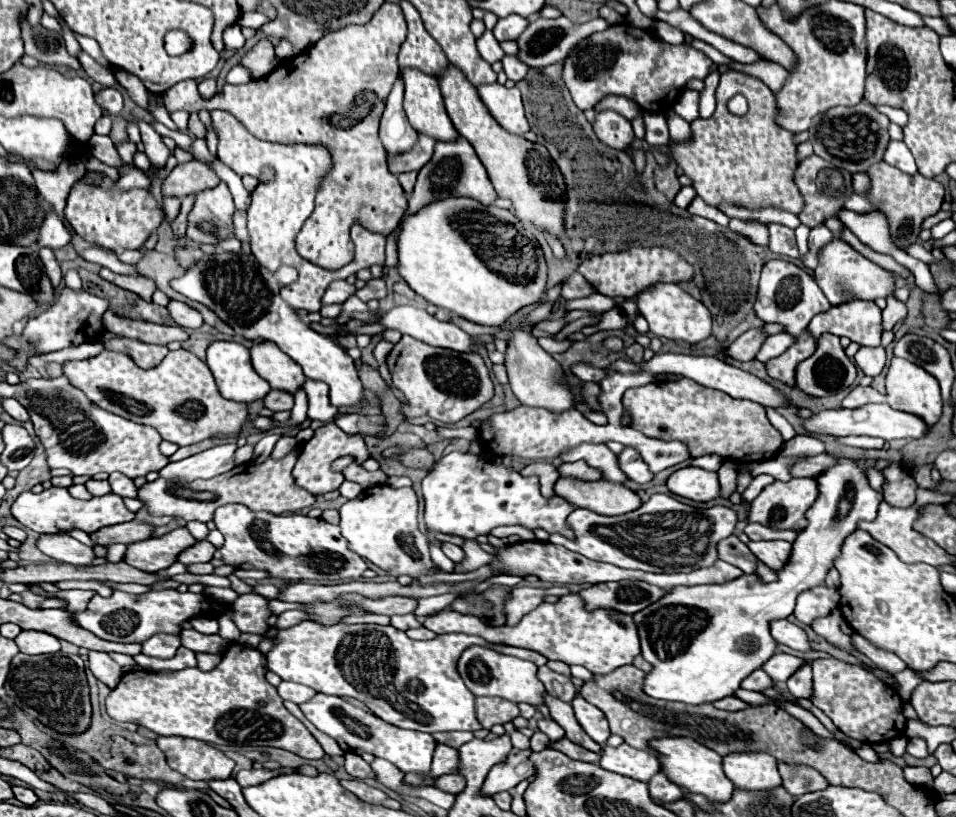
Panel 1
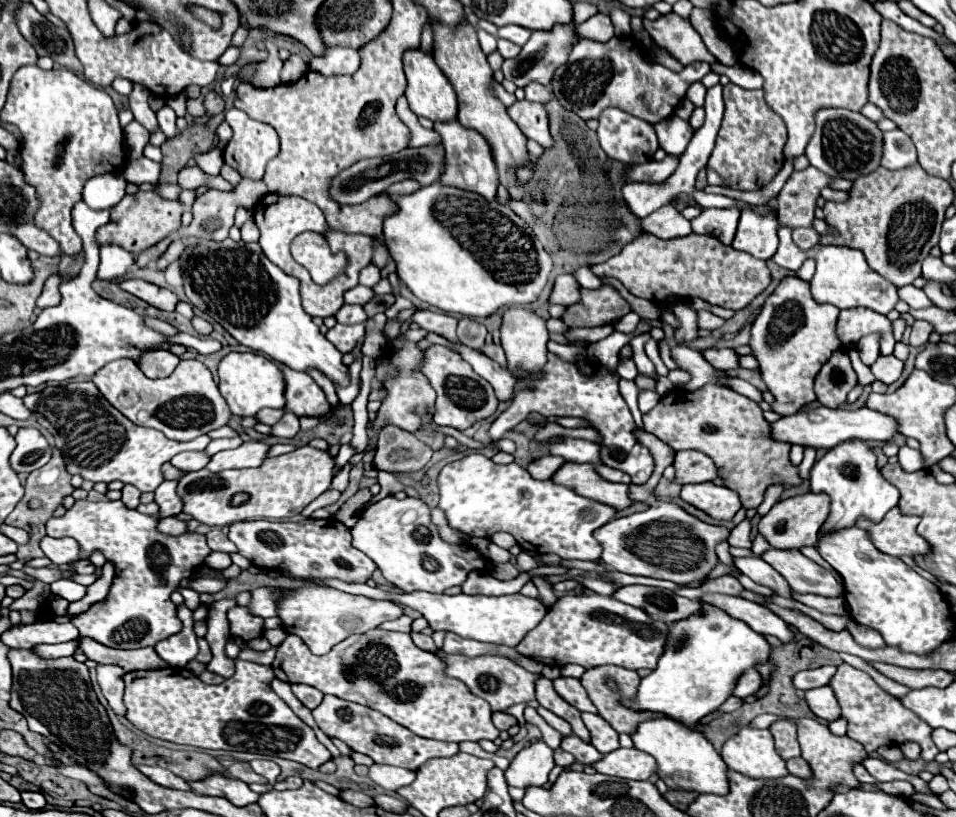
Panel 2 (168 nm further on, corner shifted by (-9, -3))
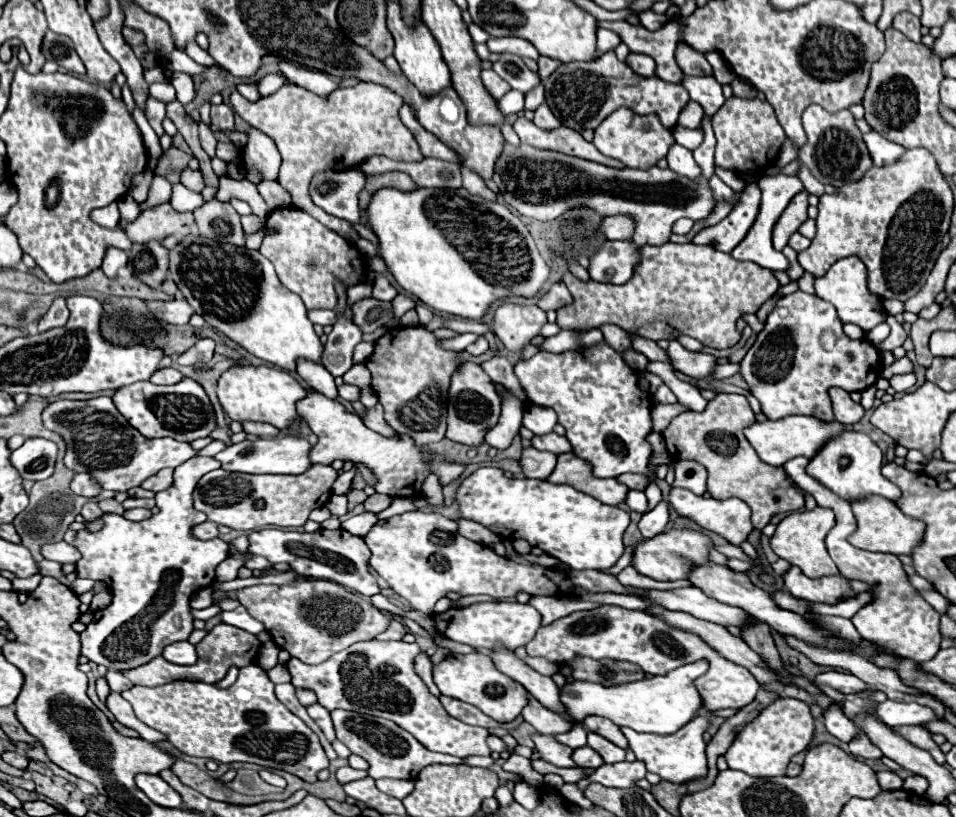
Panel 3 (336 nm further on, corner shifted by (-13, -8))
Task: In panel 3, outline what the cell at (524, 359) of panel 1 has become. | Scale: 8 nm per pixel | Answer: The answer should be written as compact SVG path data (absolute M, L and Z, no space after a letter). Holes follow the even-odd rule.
M503 302L495 310L491 330L507 350L521 352L529 344L529 340L539 334L545 322L545 312L535 304Z

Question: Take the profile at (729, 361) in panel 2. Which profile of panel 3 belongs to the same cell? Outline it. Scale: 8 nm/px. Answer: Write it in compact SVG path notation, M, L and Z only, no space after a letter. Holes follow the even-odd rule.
M671 340L669 348L667 348L667 356L671 356L671 366L677 372L687 374L691 378L703 378L715 366L715 358L711 354L705 354L705 352L689 352L677 340Z

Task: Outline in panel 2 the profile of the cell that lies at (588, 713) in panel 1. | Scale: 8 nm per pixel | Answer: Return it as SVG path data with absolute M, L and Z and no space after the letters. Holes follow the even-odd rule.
M583 713L581 717L591 731L591 745L595 745L597 751L611 753L619 747L619 733L599 713Z

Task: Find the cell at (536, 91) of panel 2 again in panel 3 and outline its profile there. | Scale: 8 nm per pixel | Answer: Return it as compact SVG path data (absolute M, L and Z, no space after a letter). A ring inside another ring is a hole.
M543 104L543 106L539 106L539 108L535 110L533 122L535 122L539 128L543 128L543 130L555 130L555 128L561 126L561 122L551 114L551 110L549 110L547 104Z

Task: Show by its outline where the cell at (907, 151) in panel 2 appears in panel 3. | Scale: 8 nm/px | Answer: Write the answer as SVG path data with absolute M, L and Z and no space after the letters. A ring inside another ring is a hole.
M867 132L863 134L863 140L867 144L867 150L871 152L871 160L875 166L885 166L885 164L891 164L895 162L903 152L905 148L895 144L895 142L889 142L887 138L875 134L875 132Z

